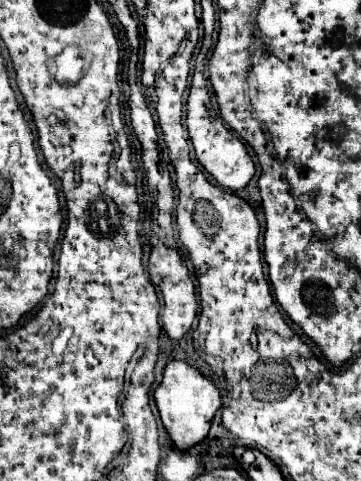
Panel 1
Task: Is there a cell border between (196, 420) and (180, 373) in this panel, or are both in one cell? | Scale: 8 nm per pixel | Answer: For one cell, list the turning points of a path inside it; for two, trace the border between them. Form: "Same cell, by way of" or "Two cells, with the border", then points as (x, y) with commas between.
Same cell, by way of (185, 397)

